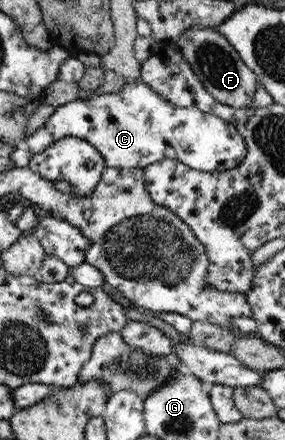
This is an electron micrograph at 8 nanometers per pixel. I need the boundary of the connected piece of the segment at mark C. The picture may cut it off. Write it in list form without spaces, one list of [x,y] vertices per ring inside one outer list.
[[[143,80],[123,84],[113,93],[97,94],[83,100],[57,106],[44,125],[24,140],[24,147],[33,154],[49,148],[61,137],[77,137],[88,141],[104,160],[105,168],[136,169],[158,163],[163,159],[176,160],[190,169],[203,172],[225,171],[237,166],[245,158],[246,146],[237,129],[229,122],[197,110],[195,106],[179,107],[153,92]]]

